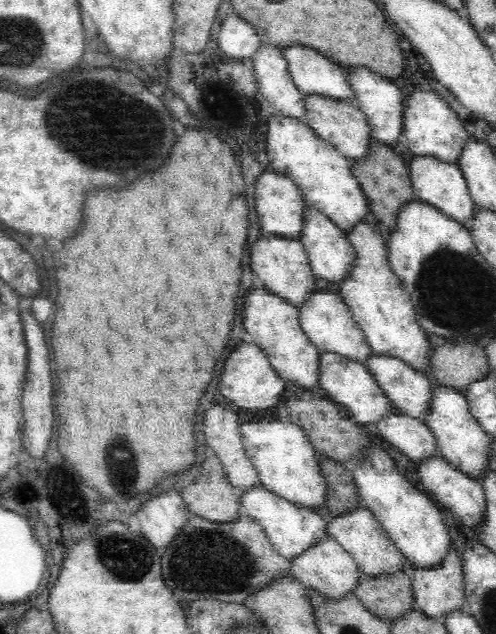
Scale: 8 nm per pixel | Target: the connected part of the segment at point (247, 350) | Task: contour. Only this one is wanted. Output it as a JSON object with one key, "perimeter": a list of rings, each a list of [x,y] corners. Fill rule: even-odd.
{"perimeter":[[[239,342],[229,352],[217,386],[219,386],[219,394],[223,394],[227,400],[239,408],[264,413],[272,406],[277,407],[279,404],[279,399],[285,391],[285,380],[272,368],[264,350],[261,350],[255,342]]]}

